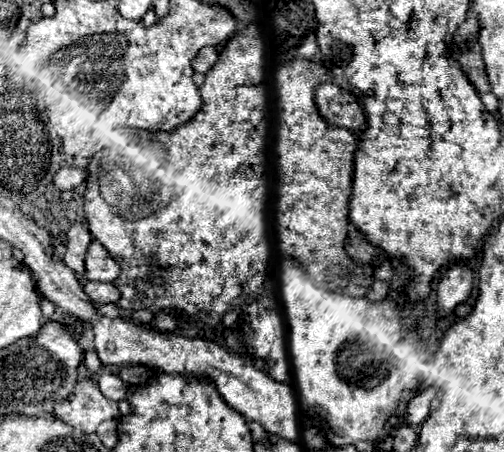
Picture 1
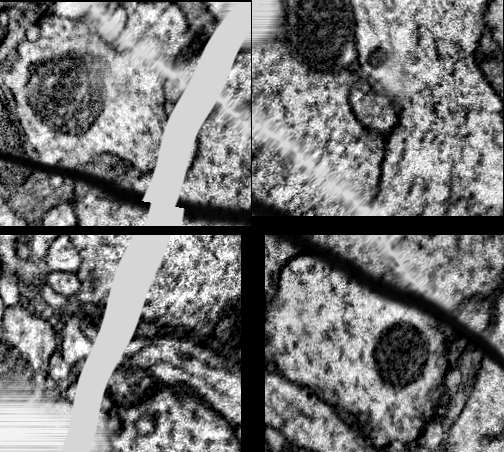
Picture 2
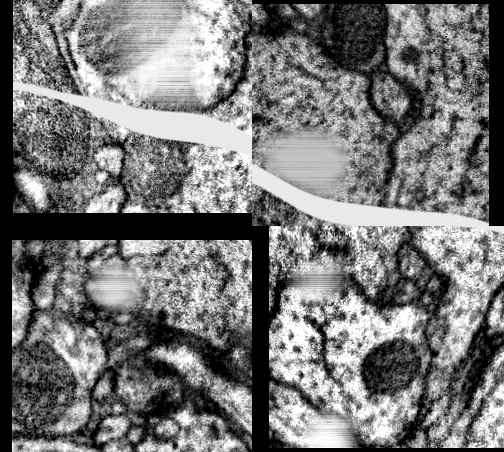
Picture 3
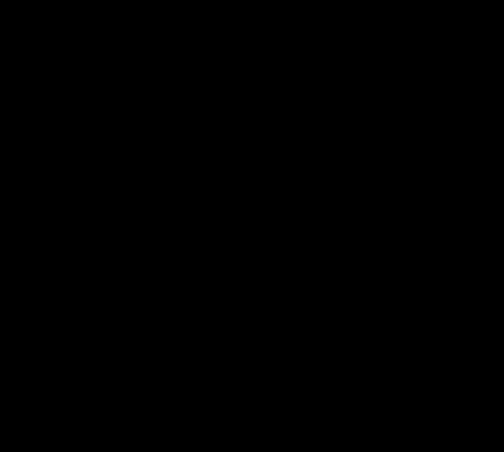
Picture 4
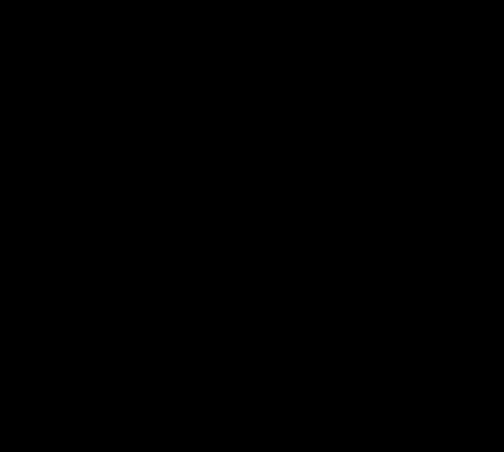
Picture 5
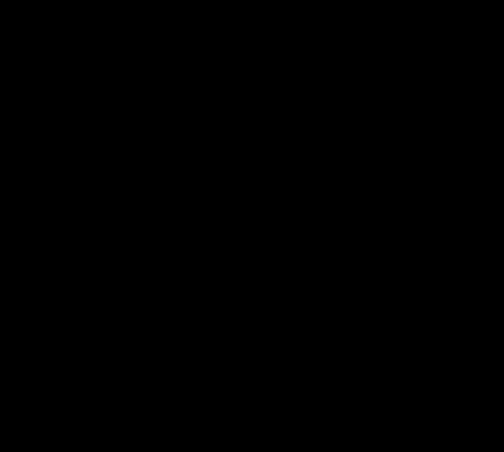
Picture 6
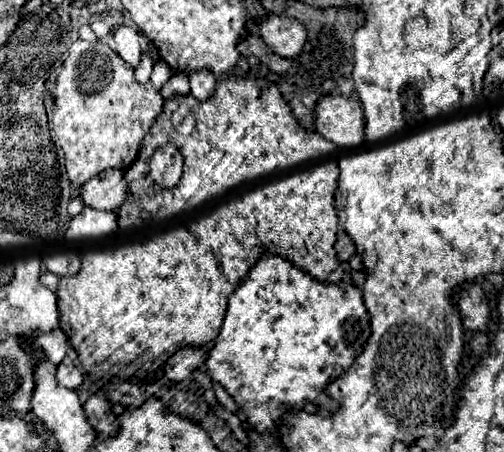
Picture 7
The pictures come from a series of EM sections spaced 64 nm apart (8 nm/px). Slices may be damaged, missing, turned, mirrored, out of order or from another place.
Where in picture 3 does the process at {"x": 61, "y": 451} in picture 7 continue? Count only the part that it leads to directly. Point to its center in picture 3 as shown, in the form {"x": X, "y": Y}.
{"x": 46, "y": 391}

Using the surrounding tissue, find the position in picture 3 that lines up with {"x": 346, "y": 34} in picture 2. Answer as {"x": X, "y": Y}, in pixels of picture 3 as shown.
{"x": 377, "y": 33}

